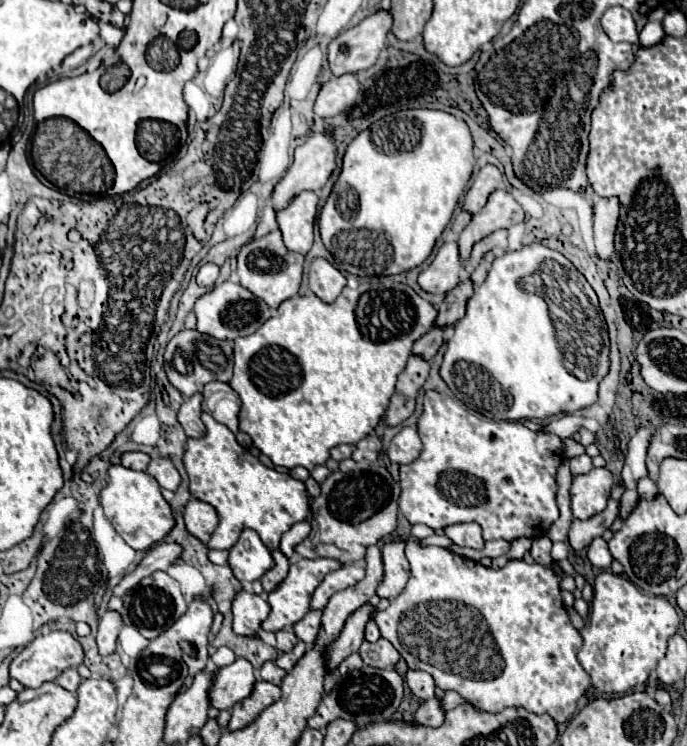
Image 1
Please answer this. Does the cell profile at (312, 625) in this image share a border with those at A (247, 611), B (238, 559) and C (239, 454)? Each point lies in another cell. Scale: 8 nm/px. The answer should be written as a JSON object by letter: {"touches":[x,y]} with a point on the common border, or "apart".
{"A":"apart","B":"apart","C":"apart"}

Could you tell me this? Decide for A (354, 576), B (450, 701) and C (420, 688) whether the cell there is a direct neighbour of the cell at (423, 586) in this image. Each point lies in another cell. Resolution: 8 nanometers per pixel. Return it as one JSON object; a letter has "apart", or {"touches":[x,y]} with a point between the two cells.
{"A":"apart","B":{"touches":[454,691]},"C":{"touches":[427,672]}}

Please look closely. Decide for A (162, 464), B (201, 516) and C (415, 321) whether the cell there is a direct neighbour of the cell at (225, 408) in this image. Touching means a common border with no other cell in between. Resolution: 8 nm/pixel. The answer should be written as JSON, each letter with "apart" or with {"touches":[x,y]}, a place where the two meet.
{"A":"apart","B":"apart","C":{"touches":[240,403]}}

